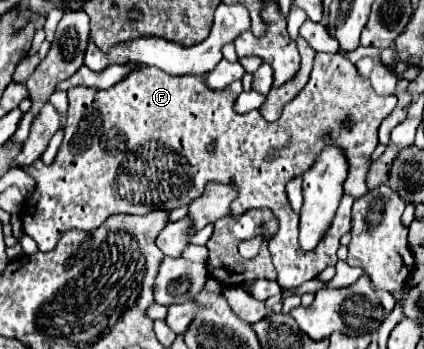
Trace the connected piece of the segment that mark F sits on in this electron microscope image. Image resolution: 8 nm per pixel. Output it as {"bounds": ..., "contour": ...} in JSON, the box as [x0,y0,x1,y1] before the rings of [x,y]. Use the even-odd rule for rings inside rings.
{"bounds":[22,53,396,289],"contour":[[[316,53],[314,57],[314,69],[310,73],[310,81],[306,83],[306,87],[298,93],[298,97],[294,97],[286,107],[284,107],[284,113],[280,115],[278,121],[274,123],[268,123],[260,111],[252,111],[248,115],[238,115],[234,113],[234,91],[230,87],[224,87],[224,89],[210,89],[206,85],[206,77],[200,77],[200,75],[186,75],[186,77],[172,77],[168,73],[162,73],[160,69],[154,69],[150,65],[140,65],[136,67],[132,73],[128,73],[120,83],[112,85],[110,89],[92,89],[92,87],[74,87],[74,89],[68,89],[68,123],[66,123],[66,131],[64,131],[64,141],[62,141],[62,147],[58,149],[58,155],[54,159],[52,165],[44,165],[42,159],[38,159],[34,165],[30,167],[22,167],[28,175],[32,175],[36,179],[36,189],[34,193],[24,201],[22,205],[22,227],[24,227],[24,233],[30,235],[38,249],[40,251],[50,251],[54,249],[54,245],[58,243],[58,239],[70,231],[70,229],[82,229],[82,231],[92,231],[96,227],[100,227],[110,215],[116,215],[116,213],[128,213],[128,215],[148,215],[150,211],[158,211],[158,209],[164,209],[164,211],[172,211],[176,207],[184,207],[184,205],[190,205],[194,199],[198,199],[206,187],[206,183],[210,181],[216,181],[216,183],[224,183],[224,185],[232,185],[236,191],[238,191],[238,197],[230,203],[230,215],[234,217],[240,217],[242,213],[246,213],[248,209],[260,209],[260,207],[266,207],[270,209],[276,219],[278,219],[278,231],[276,235],[268,241],[268,251],[272,255],[272,261],[274,261],[274,267],[278,271],[278,279],[282,279],[282,285],[286,289],[296,289],[300,287],[304,281],[310,281],[314,279],[320,271],[324,271],[326,267],[330,265],[336,265],[336,251],[340,247],[340,237],[344,233],[350,231],[350,199],[342,199],[338,211],[336,211],[336,217],[334,217],[334,223],[330,225],[330,229],[326,231],[324,239],[320,241],[320,245],[316,245],[316,249],[312,251],[302,251],[300,249],[300,243],[298,241],[299,236],[299,214],[292,211],[290,203],[288,203],[288,197],[286,197],[286,183],[290,179],[294,179],[296,175],[302,175],[312,163],[314,163],[314,157],[316,153],[324,147],[324,145],[338,145],[340,149],[344,149],[346,157],[348,157],[348,163],[350,163],[350,175],[344,183],[344,191],[348,195],[352,195],[354,199],[362,197],[368,189],[366,189],[366,173],[368,173],[368,167],[370,167],[370,157],[368,157],[368,141],[370,141],[370,155],[374,151],[374,147],[378,145],[378,127],[382,123],[382,119],[396,107],[396,97],[394,95],[388,95],[388,97],[382,97],[378,93],[374,93],[370,81],[366,77],[362,77],[356,69],[354,63],[350,63],[344,55],[340,53]],[[208,147],[214,147],[214,151],[208,151]]]}

